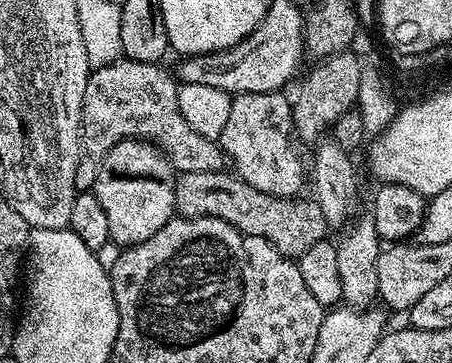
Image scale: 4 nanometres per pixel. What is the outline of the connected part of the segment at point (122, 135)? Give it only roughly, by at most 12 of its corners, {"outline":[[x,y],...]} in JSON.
{"outline":[[125,58],[91,71],[75,189],[122,140],[175,173],[221,172],[222,149],[184,122],[179,81]]}

